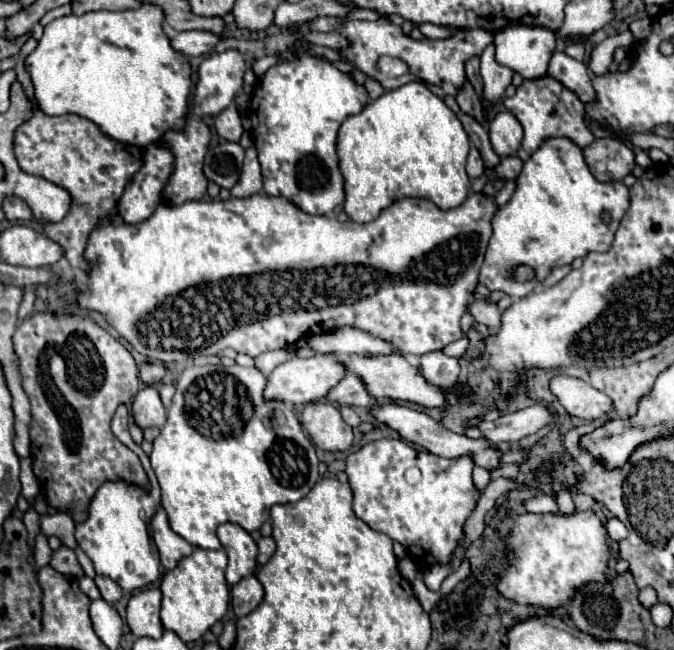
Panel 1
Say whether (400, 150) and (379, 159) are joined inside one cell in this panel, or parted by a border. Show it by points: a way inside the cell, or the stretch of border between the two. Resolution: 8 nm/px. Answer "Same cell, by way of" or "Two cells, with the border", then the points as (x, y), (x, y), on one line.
Same cell, by way of (387, 149)

